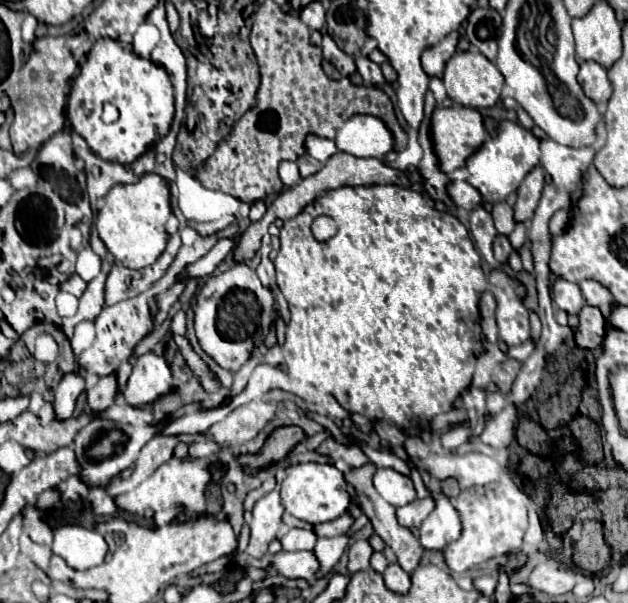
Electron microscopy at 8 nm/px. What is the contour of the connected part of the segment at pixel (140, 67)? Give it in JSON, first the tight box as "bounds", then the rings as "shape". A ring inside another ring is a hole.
{"bounds":[66,41,174,163],"shape":[[[96,41],[88,53],[88,61],[80,67],[72,83],[66,103],[70,127],[82,135],[88,147],[106,161],[132,163],[146,153],[156,139],[168,135],[174,117],[174,85],[166,69],[150,59],[144,59],[116,41]],[[104,103],[118,107],[120,117],[114,123],[102,121]]]}

